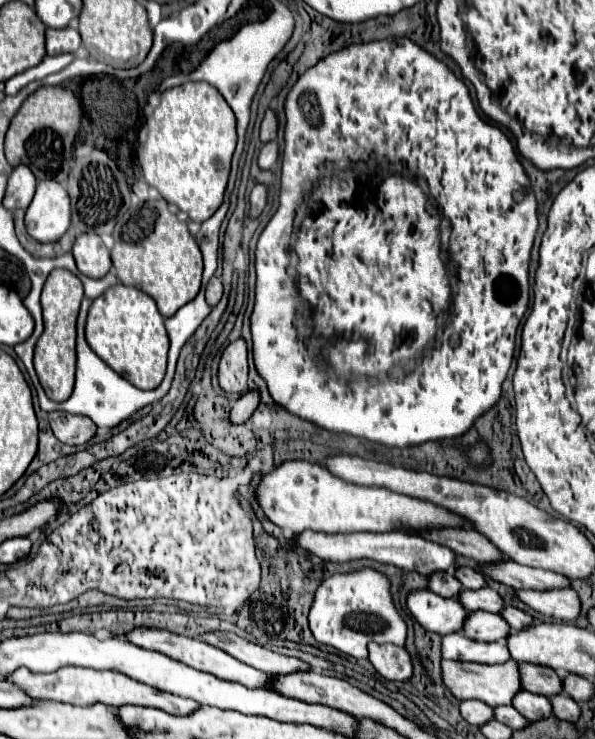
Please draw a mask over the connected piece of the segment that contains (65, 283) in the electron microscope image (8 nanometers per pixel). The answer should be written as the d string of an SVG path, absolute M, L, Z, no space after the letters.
M54 269L42 289L42 313L44 313L44 333L40 335L34 351L34 367L38 379L52 401L66 401L72 395L74 387L74 367L76 367L76 317L82 301L82 283L80 279L66 271Z

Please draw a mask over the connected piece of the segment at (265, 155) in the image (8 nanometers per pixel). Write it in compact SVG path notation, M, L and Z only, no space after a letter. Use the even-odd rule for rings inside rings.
M266 143L262 147L260 155L258 155L258 167L266 171L266 169L270 169L276 163L276 159L278 159L278 147L276 147L276 143Z

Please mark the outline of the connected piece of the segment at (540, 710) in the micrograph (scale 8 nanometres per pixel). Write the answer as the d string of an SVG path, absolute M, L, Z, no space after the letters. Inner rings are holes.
M518 691L518 695L514 695L514 703L512 703L520 715L524 715L528 721L538 721L542 717L550 717L552 715L552 705L548 701L548 697L542 695L534 695L530 691Z

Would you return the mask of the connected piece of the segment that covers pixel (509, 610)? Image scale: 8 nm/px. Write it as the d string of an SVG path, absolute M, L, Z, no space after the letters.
M506 605L500 611L500 617L506 619L506 623L510 625L512 631L520 631L520 629L524 629L524 627L528 627L532 623L532 617L528 617L524 611L520 611L516 607L510 607L510 605Z

